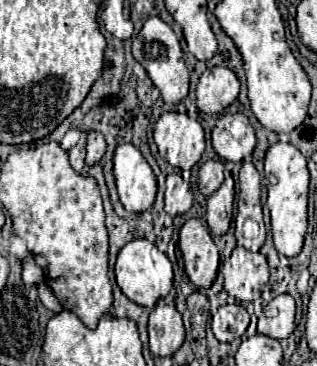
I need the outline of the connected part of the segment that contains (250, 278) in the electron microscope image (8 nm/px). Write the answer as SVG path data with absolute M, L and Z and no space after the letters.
M236 247L222 267L224 291L240 303L256 301L268 283L268 261L262 253Z

